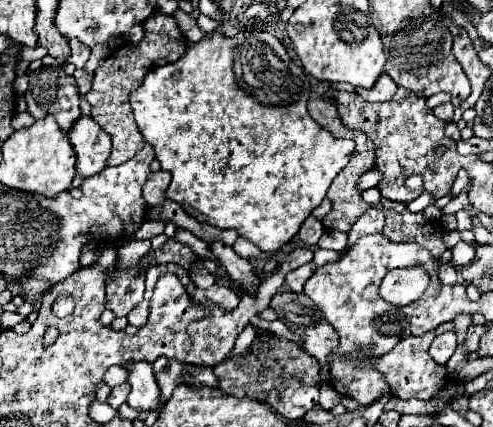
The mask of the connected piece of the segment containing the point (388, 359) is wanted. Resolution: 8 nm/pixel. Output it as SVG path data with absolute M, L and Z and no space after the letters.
M426 332L424 336L418 336L418 338L404 338L388 354L380 358L372 358L370 366L386 376L386 382L392 388L392 396L402 398L402 400L408 400L408 398L430 400L438 396L438 392L444 386L448 386L448 382L452 382L452 378L446 372L446 366L436 364L428 354L432 338L434 338L434 332Z

